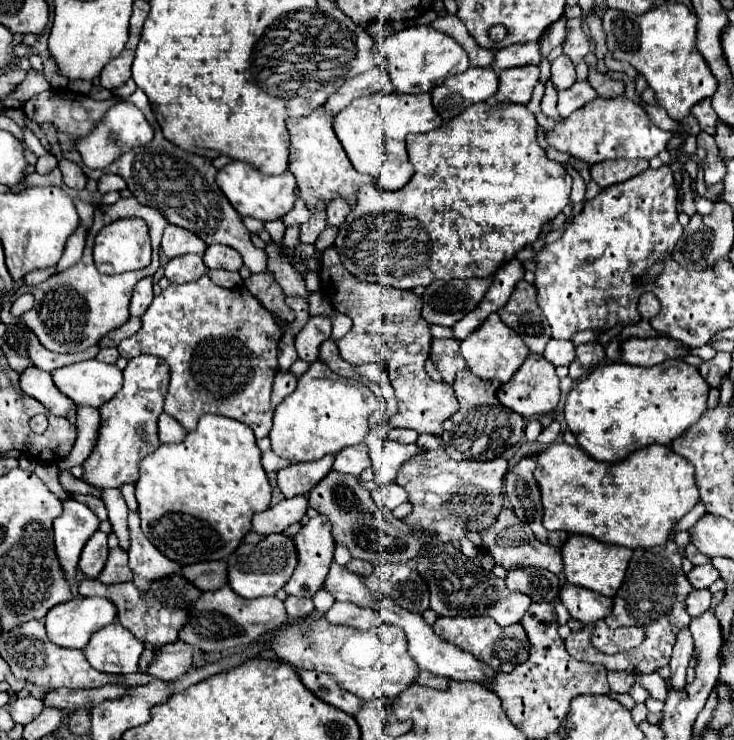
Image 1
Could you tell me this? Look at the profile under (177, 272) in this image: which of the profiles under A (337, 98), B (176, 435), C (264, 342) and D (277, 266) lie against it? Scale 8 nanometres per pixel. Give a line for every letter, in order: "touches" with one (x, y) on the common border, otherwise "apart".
A: apart
B: apart
C: touches (190, 281)
D: apart

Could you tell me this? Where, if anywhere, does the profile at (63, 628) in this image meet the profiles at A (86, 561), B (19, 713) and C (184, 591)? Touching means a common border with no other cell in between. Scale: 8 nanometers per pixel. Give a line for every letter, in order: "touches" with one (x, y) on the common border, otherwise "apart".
A: apart
B: apart
C: touches (106, 598)

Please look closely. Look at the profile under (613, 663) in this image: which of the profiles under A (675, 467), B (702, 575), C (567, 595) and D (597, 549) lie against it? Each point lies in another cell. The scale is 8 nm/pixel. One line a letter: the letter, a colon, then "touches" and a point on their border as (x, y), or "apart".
A: touches (653, 546)
B: touches (689, 581)
C: touches (610, 611)
D: touches (625, 574)

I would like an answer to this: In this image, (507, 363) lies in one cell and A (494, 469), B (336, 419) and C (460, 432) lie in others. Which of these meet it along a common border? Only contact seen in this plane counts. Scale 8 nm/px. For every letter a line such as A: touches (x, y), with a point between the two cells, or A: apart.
A: apart
B: apart
C: touches (482, 377)

